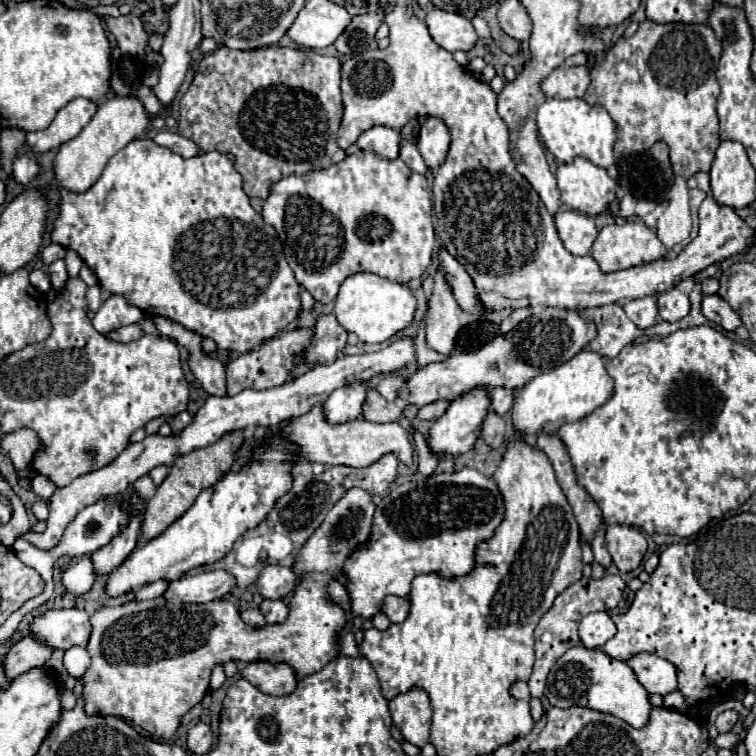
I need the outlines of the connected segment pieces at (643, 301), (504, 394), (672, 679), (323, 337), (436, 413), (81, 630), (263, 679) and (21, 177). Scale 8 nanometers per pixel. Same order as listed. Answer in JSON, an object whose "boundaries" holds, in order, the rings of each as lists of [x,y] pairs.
{"boundaries":[[[[640,297],[634,301],[626,301],[622,305],[622,309],[640,329],[652,327],[656,323],[658,309],[656,309],[656,301],[652,297]]],[[[498,387],[498,389],[490,389],[490,409],[498,415],[506,415],[512,409],[514,403],[514,391],[506,389],[506,387]]],[[[640,653],[632,657],[628,665],[634,669],[638,681],[646,687],[648,693],[668,695],[672,691],[678,691],[678,675],[670,661],[660,659],[652,653]]],[[[320,315],[316,325],[314,325],[314,335],[310,339],[310,345],[302,351],[302,357],[298,357],[296,365],[322,365],[322,363],[332,363],[342,355],[342,349],[346,345],[346,329],[338,325],[336,317],[330,315]]],[[[440,399],[440,401],[434,401],[434,403],[430,403],[430,405],[424,405],[424,407],[420,407],[418,409],[418,417],[420,419],[428,419],[428,421],[434,421],[434,419],[438,419],[440,415],[444,415],[444,411],[448,409],[448,401],[444,401],[444,399]]],[[[46,609],[28,625],[28,635],[52,649],[86,647],[90,637],[90,617],[80,609]]],[[[254,661],[244,667],[242,677],[270,695],[290,695],[296,689],[296,673],[288,663]]],[[[20,155],[16,159],[16,181],[20,185],[28,185],[38,173],[40,173],[38,163],[34,159],[30,159],[28,155]]]]}

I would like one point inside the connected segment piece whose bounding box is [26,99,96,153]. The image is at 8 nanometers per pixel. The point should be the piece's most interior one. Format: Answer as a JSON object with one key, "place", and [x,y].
{"place":[70,120]}

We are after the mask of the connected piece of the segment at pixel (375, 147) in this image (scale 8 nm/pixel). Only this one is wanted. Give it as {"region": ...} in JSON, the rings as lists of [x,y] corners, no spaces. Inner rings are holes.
{"region":[[[374,127],[364,131],[358,137],[356,145],[362,151],[374,151],[382,159],[396,159],[400,145],[400,131],[388,127]]]}

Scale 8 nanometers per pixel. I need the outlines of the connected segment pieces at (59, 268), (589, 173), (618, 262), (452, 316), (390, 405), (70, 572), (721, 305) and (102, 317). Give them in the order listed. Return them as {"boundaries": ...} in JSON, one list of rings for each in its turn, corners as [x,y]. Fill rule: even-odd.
{"boundaries":[[[[58,259],[54,263],[48,265],[48,271],[50,271],[50,281],[52,281],[52,287],[56,291],[60,291],[68,279],[68,273],[66,273],[66,263],[64,259]]],[[[582,157],[558,165],[556,179],[562,201],[584,215],[598,215],[616,199],[616,181],[608,177],[606,169],[596,167]]],[[[626,221],[626,223],[614,223],[600,229],[594,245],[592,245],[592,257],[598,261],[600,269],[604,273],[612,273],[618,269],[628,269],[634,265],[644,265],[662,257],[668,257],[668,249],[662,245],[658,235],[648,229],[642,221]]],[[[438,271],[434,275],[434,293],[430,297],[430,311],[426,317],[426,345],[442,355],[450,355],[460,327],[460,305],[456,303],[444,275]]],[[[368,389],[366,401],[364,401],[364,417],[372,423],[392,423],[392,421],[398,421],[404,405],[407,403],[401,398],[388,402],[376,389]]],[[[82,557],[76,565],[68,567],[62,575],[62,585],[74,595],[82,597],[92,589],[94,583],[94,569],[90,563],[90,557]]],[[[718,295],[702,297],[702,315],[726,331],[734,331],[736,327],[742,325],[742,321],[734,313],[734,309],[730,309],[730,305],[726,305],[726,301],[722,301],[722,297],[718,297]]],[[[110,295],[110,299],[106,299],[106,303],[94,315],[92,325],[94,325],[96,331],[100,331],[102,335],[106,335],[106,333],[110,333],[116,327],[138,323],[142,319],[144,319],[144,313],[138,307],[130,305],[126,301],[126,297],[122,297],[122,295]]]]}

